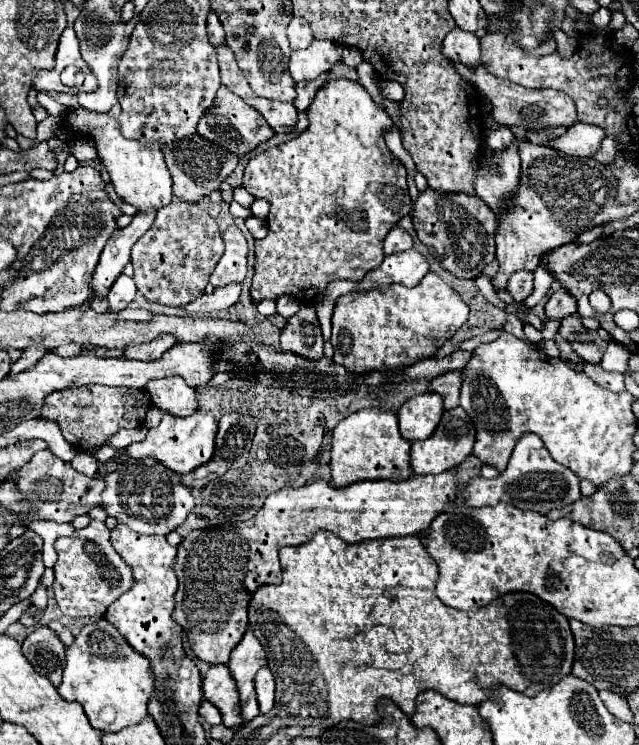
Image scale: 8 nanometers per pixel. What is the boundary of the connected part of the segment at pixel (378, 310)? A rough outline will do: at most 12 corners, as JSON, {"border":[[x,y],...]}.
{"border":[[436,273],[342,295],[330,338],[352,373],[434,357],[466,323]]}

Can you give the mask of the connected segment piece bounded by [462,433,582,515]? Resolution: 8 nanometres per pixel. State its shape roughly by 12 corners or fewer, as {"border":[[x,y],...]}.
{"border":[[538,435],[496,479],[472,477],[468,507],[508,503],[546,515],[582,497]]}

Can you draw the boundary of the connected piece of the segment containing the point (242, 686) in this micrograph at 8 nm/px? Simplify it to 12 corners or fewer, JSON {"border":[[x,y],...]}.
{"border":[[252,629],[232,649],[244,721],[260,715],[254,677],[266,665]]}

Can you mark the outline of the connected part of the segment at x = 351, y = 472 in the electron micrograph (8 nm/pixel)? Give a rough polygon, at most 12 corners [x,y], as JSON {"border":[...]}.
{"border":[[362,409],[332,433],[332,485],[410,479],[394,411]]}

